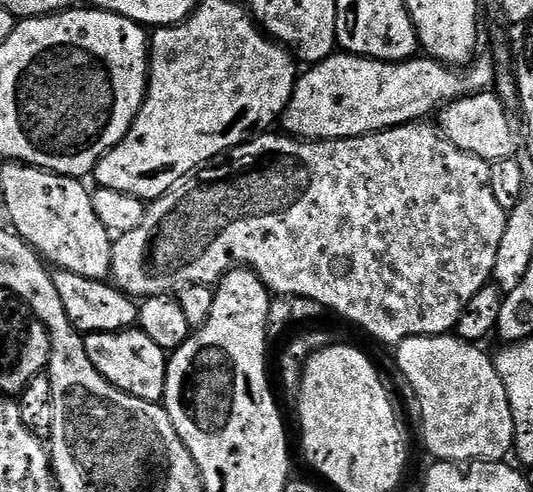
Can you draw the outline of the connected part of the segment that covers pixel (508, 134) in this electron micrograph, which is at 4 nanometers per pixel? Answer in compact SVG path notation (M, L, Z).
M491 90L480 91L476 95L468 95L465 99L456 99L445 103L438 112L438 126L458 149L466 153L474 153L487 159L489 163L499 159L510 159L516 152L516 131L512 128L512 119L508 116L509 108L500 100L499 95Z

